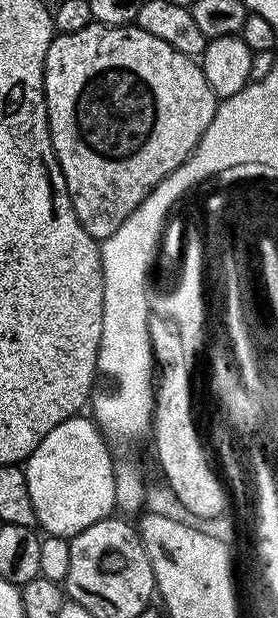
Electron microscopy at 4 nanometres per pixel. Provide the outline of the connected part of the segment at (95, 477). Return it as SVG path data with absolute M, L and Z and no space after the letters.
M78 413L73 418L55 425L37 448L25 460L25 476L27 489L31 492L31 505L35 509L37 527L45 535L54 535L70 540L75 538L83 529L95 525L99 521L110 518L117 507L117 472L113 455L109 452L110 444L100 427L92 418Z

